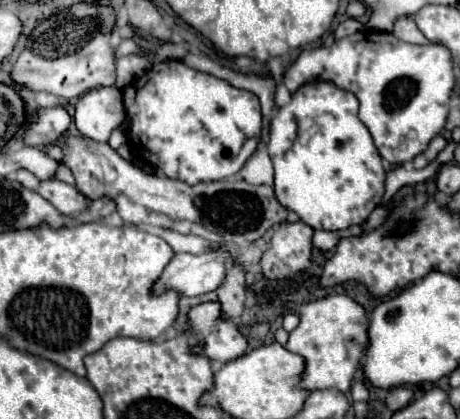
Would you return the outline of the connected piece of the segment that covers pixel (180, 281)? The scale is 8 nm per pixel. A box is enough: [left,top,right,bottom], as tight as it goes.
[155,248,231,296]

